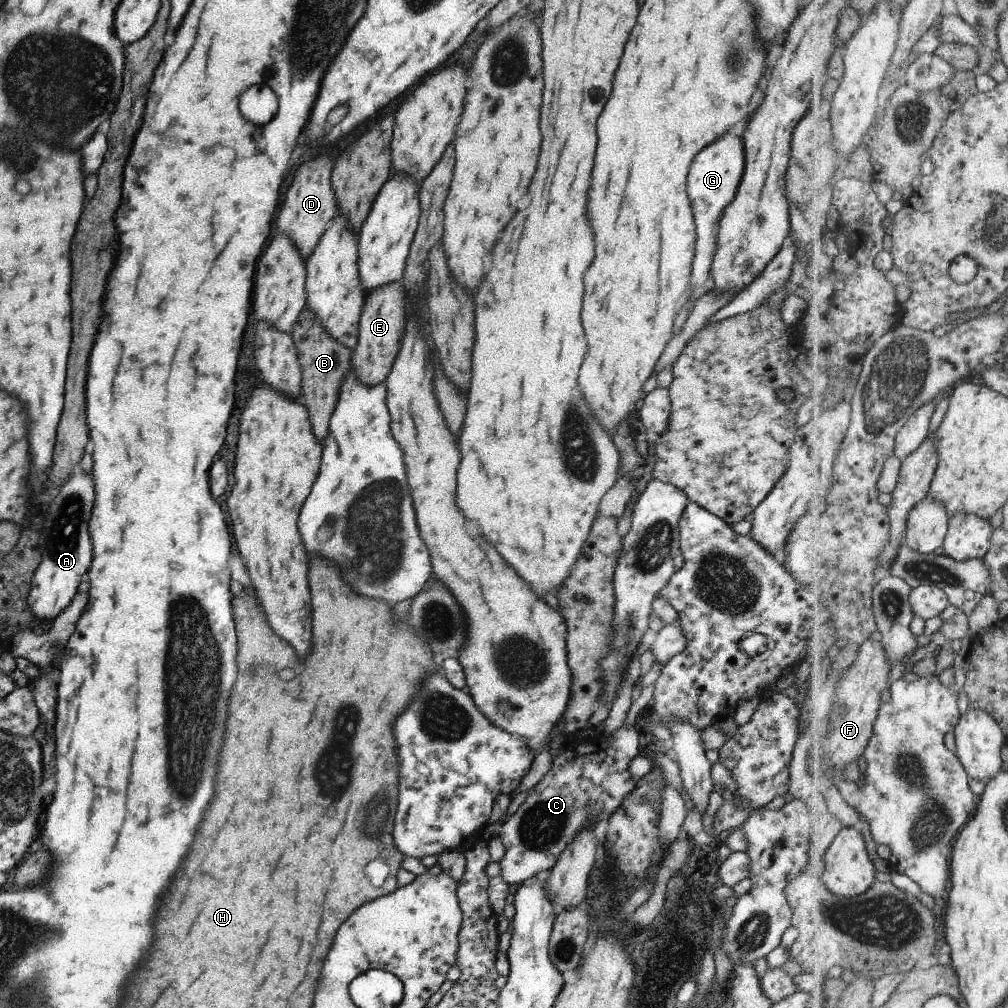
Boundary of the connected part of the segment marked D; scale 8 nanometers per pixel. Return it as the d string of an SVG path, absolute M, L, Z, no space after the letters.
M317 156L303 162L293 172L291 184L285 190L283 204L277 212L275 226L278 232L288 236L303 260L311 254L330 220L337 214L336 196L330 183L332 166L332 160L328 156Z

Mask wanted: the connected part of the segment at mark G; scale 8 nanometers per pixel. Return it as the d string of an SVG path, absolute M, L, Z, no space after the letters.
M723 134L709 146L705 146L691 162L689 174L687 174L687 196L691 202L691 212L693 212L693 222L695 222L696 241L695 256L693 256L693 270L689 276L689 288L687 288L687 300L677 311L675 324L673 324L673 334L682 329L683 323L690 313L692 304L705 292L705 280L709 278L711 261L716 249L716 234L718 231L718 220L723 208L735 196L736 188L742 177L745 159L742 145L742 137L735 134Z

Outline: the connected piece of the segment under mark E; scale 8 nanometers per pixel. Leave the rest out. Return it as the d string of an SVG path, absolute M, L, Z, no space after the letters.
M393 281L371 289L364 297L358 322L356 345L351 351L350 366L363 386L385 381L400 347L407 316L407 293L401 281Z

